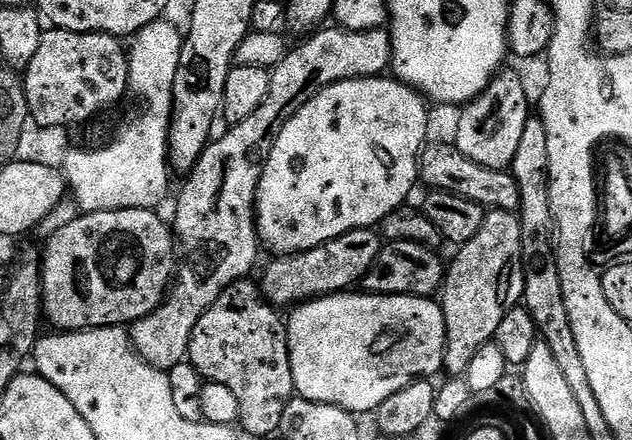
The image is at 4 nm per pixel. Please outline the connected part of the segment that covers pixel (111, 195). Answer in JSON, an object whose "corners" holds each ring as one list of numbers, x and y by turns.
{"corners":[[159,19,142,28,131,40,127,61,129,63,129,90,144,103,140,110,130,116,115,133,112,143,98,149,69,149,62,165,67,188,85,213,108,210,153,209,159,208,169,191,172,170,169,162,169,131,171,115,174,110,174,85,176,70,179,67,180,51,184,37,179,28]]}

